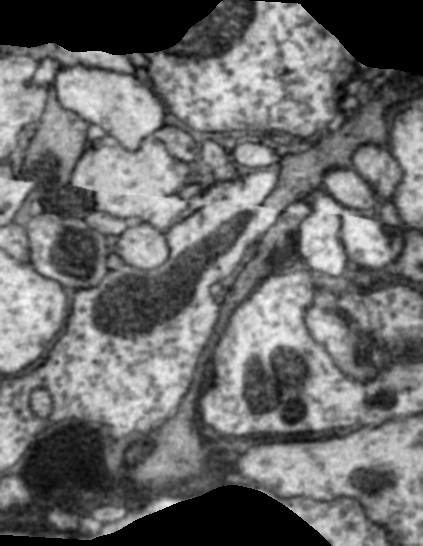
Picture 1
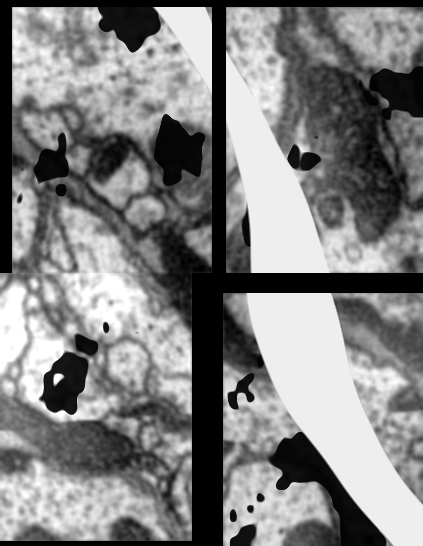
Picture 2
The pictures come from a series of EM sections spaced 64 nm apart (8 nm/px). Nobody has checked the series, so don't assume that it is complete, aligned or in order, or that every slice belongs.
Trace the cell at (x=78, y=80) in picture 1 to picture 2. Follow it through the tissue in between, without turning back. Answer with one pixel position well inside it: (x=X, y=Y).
(x=2, y=338)

